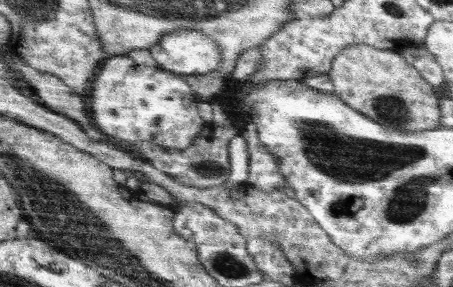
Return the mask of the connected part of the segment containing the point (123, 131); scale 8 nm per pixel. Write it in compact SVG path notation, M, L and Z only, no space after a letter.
M117 55L109 56L99 65L85 101L91 106L93 124L103 134L107 133L111 140L119 139L137 145L139 142L153 142L163 148L182 150L195 142L195 136L199 136L207 124L197 111L199 100L183 75L168 72L161 67L138 65L128 55Z

